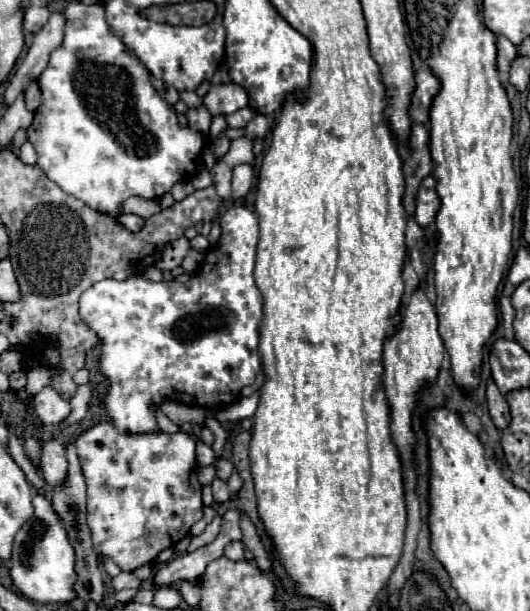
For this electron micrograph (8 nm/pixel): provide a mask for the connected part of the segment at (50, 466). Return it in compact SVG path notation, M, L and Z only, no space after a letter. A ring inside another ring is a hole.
M41 439L41 455L39 455L39 473L47 481L47 485L59 485L67 477L67 459L63 445L55 439Z

